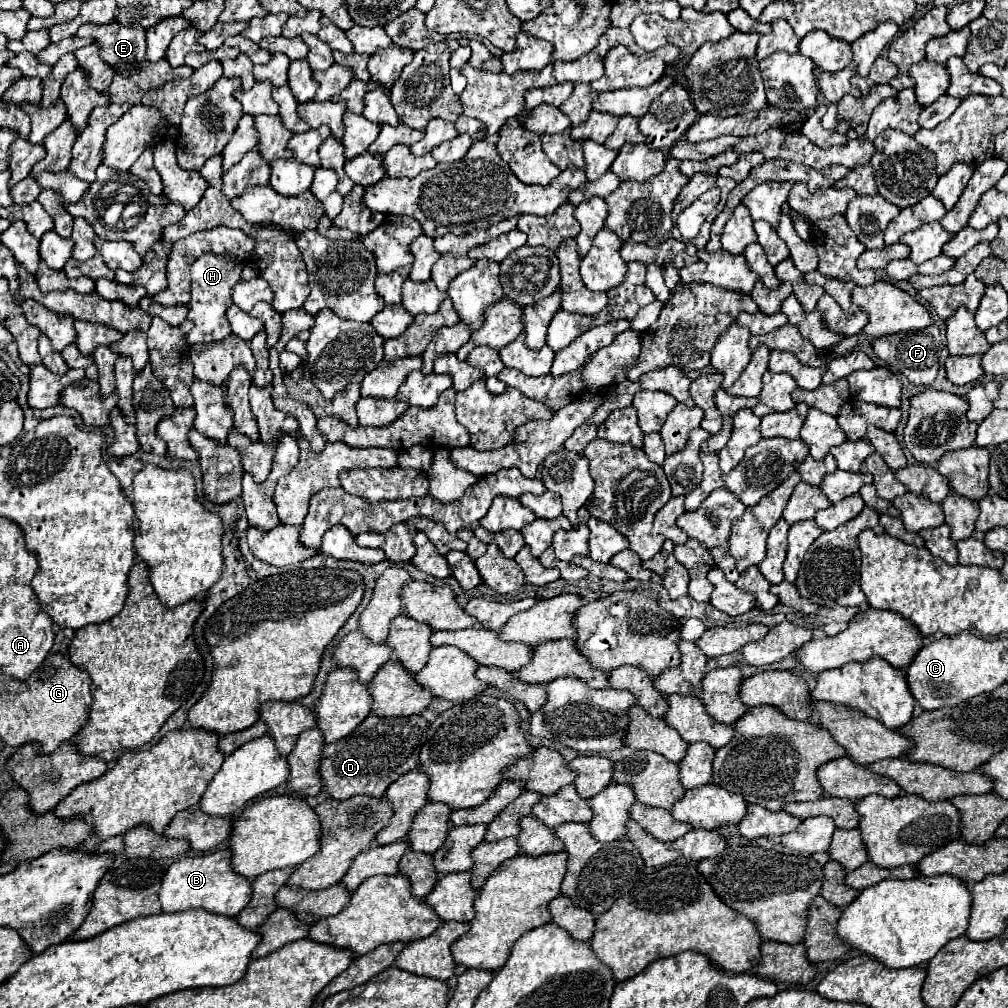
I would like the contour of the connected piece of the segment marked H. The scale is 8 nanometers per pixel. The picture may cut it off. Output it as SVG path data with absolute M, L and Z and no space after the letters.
M206 254L192 264L192 300L188 304L190 308L188 318L194 322L194 328L186 336L188 346L210 344L230 334L230 324L226 324L226 310L232 304L230 296L234 284L240 280L240 270L242 270L242 262L232 256Z

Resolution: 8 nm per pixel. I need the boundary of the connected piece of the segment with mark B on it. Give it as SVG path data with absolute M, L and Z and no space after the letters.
M228 850L210 852L202 856L186 856L176 860L162 876L158 900L162 912L174 914L184 910L206 910L218 916L236 916L250 898L250 880L232 872Z

